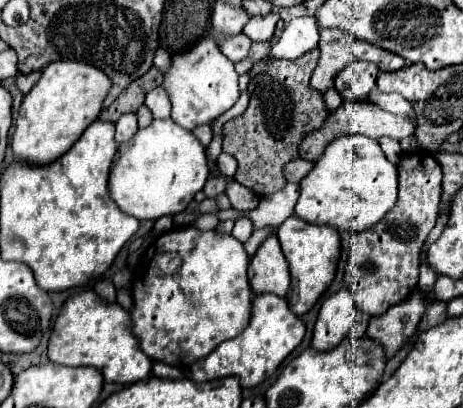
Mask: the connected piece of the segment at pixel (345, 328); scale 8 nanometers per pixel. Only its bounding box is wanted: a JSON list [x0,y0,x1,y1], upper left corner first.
[313,289,359,351]

